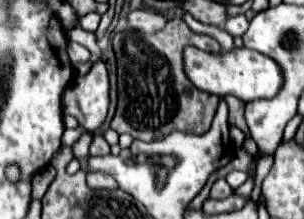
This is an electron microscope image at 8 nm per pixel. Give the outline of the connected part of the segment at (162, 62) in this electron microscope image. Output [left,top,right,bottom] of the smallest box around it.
[111,18,221,140]

